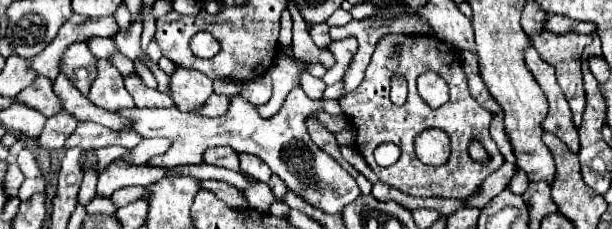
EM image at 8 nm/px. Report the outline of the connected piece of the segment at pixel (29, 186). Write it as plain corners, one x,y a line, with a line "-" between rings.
25,179
17,197
23,201
23,199
29,199
31,195
43,193
43,191
45,191
45,181
43,179

